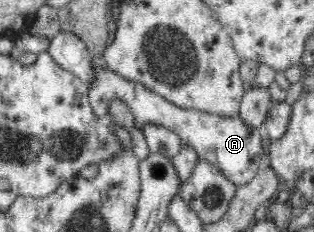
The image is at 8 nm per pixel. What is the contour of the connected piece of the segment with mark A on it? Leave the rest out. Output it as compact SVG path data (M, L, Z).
M93 56L91 66L95 70L95 81L91 83L88 98L96 117L105 118L108 114L109 103L116 97L125 101L134 115L136 124L163 125L174 131L182 139L183 144L189 145L201 160L215 165L235 186L247 185L263 165L264 144L262 129L249 128L241 120L239 114L233 117L223 117L199 110L183 109L169 103L163 97L153 93L143 84L129 81L118 73L111 71L100 57Z

